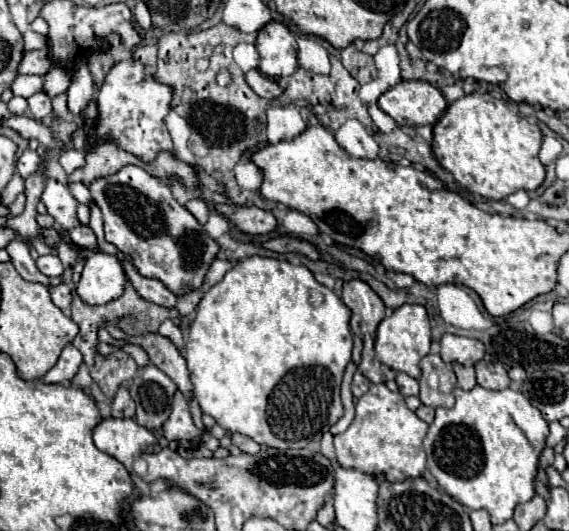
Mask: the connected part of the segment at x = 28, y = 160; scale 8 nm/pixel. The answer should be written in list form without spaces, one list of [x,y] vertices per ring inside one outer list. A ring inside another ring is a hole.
[[[24,150],[24,154],[16,162],[16,172],[22,178],[28,178],[30,174],[36,172],[38,166],[40,166],[40,154],[38,152],[32,152],[32,150]]]

